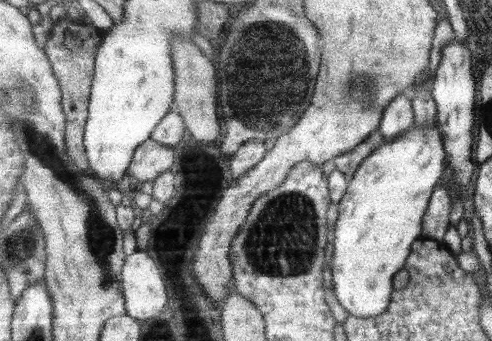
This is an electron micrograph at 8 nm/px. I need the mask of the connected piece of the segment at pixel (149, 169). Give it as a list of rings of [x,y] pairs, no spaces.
[[[154,138],[146,140],[131,159],[129,177],[137,183],[156,181],[161,173],[173,168],[176,157],[174,151],[174,148],[158,143]]]

